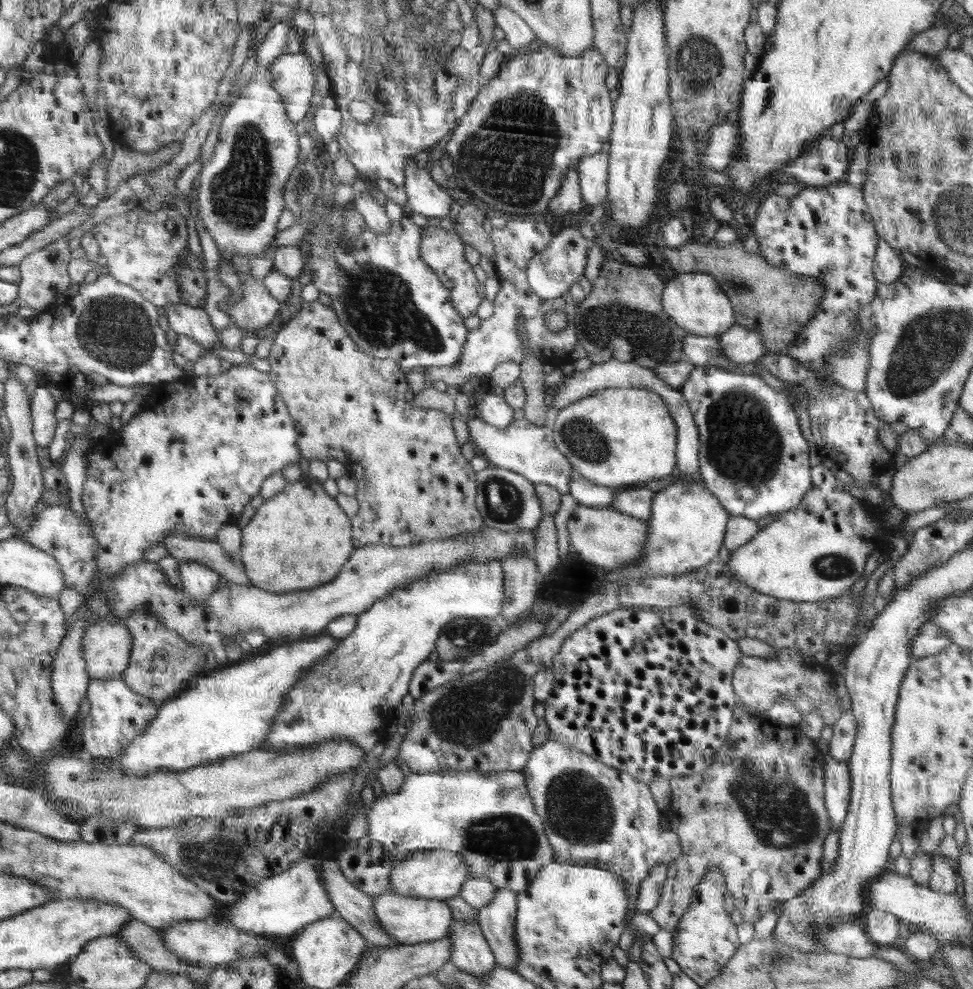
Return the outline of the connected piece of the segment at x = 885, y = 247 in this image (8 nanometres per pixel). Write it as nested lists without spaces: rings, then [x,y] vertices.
[[[884,239],[878,241],[873,260],[873,273],[877,282],[890,285],[900,280],[906,268],[898,253]]]

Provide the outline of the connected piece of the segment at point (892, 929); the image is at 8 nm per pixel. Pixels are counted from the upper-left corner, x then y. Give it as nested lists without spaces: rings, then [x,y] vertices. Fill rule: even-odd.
[[[868,910],[868,914],[864,916],[867,935],[880,947],[893,945],[898,936],[898,930],[900,930],[899,918],[880,910],[870,911]]]

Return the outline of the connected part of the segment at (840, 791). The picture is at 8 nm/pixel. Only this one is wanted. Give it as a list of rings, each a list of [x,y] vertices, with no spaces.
[[[824,755],[825,805],[829,827],[835,832],[843,825],[851,799],[850,772],[847,762],[836,762],[832,755]]]

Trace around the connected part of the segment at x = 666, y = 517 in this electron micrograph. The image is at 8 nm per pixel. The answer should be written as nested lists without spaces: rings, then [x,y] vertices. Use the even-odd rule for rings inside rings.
[[[691,477],[658,491],[651,506],[651,516],[646,520],[650,523],[650,530],[647,532],[641,559],[634,566],[608,571],[603,583],[623,578],[677,576],[702,569],[717,559],[730,516],[719,498],[716,498],[702,481],[695,481]]]

